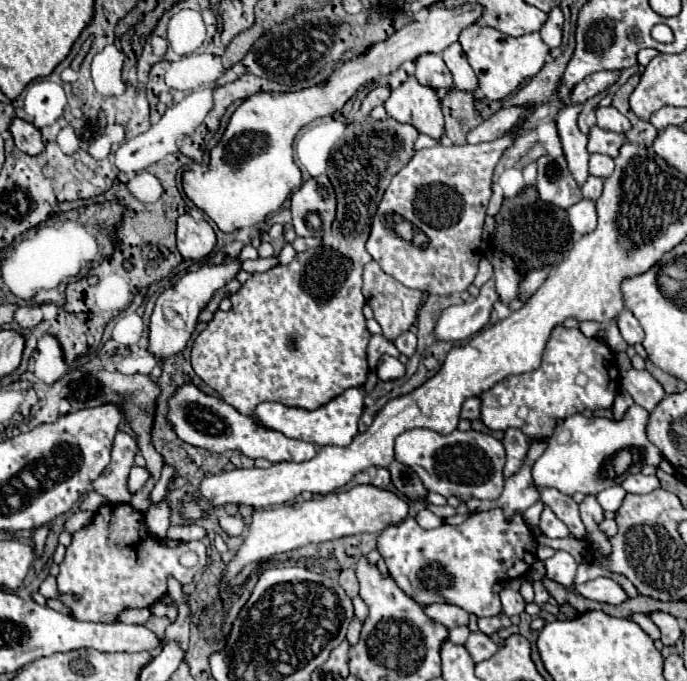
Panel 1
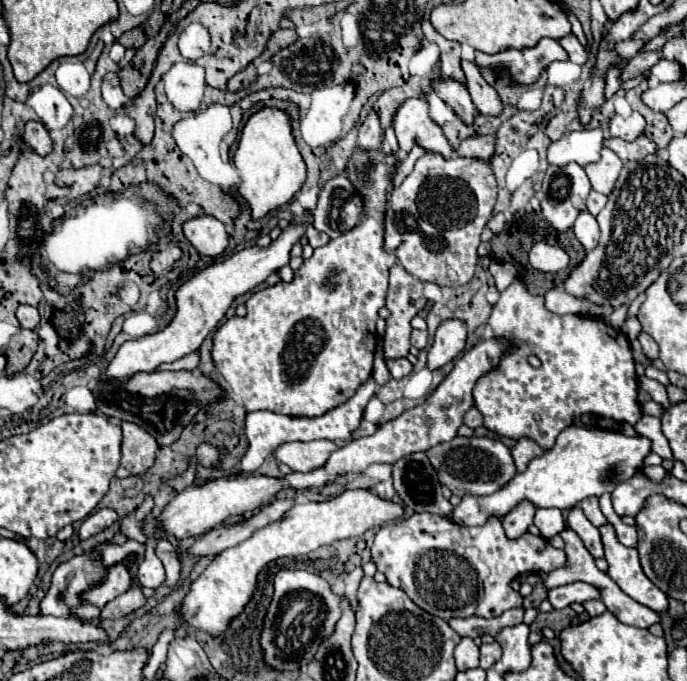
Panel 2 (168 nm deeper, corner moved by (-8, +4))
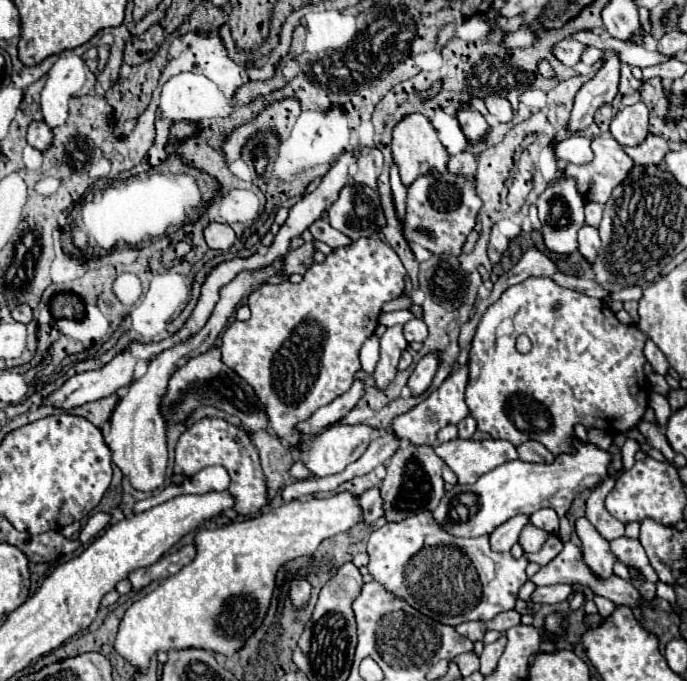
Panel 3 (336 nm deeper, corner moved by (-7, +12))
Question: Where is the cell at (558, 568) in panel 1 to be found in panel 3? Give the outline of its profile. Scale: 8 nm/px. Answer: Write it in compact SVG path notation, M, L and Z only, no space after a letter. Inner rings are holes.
M420 512L400 522L384 524L370 534L366 548L370 556L368 570L376 582L384 584L392 594L422 614L450 626L468 620L492 620L496 614L512 610L518 590L526 582L526 566L530 562L546 566L560 550L560 538L550 534L540 552L514 558L510 552L494 552L490 548L490 536L460 538L446 532L432 512Z

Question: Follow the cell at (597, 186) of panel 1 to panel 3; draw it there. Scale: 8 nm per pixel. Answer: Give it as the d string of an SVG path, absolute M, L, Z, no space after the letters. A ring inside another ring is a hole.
M586 202L586 222L598 228L600 220L602 220L602 204L598 204L598 202Z

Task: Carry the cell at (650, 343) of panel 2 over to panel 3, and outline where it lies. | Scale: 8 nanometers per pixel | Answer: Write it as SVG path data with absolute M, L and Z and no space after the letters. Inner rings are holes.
M648 338L646 340L646 346L644 346L644 356L646 356L646 360L652 364L652 368L654 368L654 372L658 372L658 374L666 374L668 372L668 362L666 362L666 356L660 352L660 348Z

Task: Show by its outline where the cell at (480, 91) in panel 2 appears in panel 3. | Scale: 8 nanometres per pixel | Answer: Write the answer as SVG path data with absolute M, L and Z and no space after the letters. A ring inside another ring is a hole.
M486 96L484 104L490 114L494 114L500 122L510 122L512 120L512 108L510 102L502 96Z

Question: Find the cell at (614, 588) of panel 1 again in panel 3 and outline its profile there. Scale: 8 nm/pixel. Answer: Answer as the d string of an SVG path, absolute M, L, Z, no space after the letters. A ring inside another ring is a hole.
M552 584L544 588L536 588L536 592L532 594L532 600L540 604L558 604L558 602L568 600L572 592L574 592L574 586L570 584Z

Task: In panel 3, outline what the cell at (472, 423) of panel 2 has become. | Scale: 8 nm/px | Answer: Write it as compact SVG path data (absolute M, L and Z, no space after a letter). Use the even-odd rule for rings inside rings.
M468 414L464 420L458 422L458 428L460 428L460 432L458 432L460 438L472 438L472 434L476 432L476 420Z

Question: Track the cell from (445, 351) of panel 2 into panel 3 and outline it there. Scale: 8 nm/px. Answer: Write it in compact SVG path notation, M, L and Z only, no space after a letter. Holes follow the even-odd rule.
M432 350L432 352L424 354L424 356L420 358L420 362L416 364L416 368L414 368L414 372L412 372L410 380L408 380L414 396L422 394L422 392L430 386L434 374L436 374L436 370L438 370L438 364L440 364L440 354L442 354L440 350Z

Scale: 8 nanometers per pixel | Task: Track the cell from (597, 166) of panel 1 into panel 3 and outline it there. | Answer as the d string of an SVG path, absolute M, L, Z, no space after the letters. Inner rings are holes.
M609 131L602 132L599 136L608 138L592 140L594 160L584 166L568 164L564 172L576 178L584 200L594 200L604 204L610 198L616 184L620 184L620 180L628 176L628 168L632 168L634 162L628 158L628 154L612 138Z

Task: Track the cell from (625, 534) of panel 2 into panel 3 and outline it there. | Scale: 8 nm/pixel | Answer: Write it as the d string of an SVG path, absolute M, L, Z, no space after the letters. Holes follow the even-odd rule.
M620 536L610 540L610 550L614 552L614 556L624 564L624 566L634 566L638 568L650 582L658 582L656 572L652 572L652 566L648 564L646 552L642 548L642 544L636 538L628 538L628 536Z

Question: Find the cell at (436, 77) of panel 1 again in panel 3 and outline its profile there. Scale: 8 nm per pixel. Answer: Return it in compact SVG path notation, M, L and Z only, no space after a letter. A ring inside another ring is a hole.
M464 106L458 108L458 114L456 114L458 122L460 122L460 128L464 130L466 138L470 142L478 142L482 140L484 132L488 130L488 124L484 120L484 116L478 112L478 110L466 110Z

